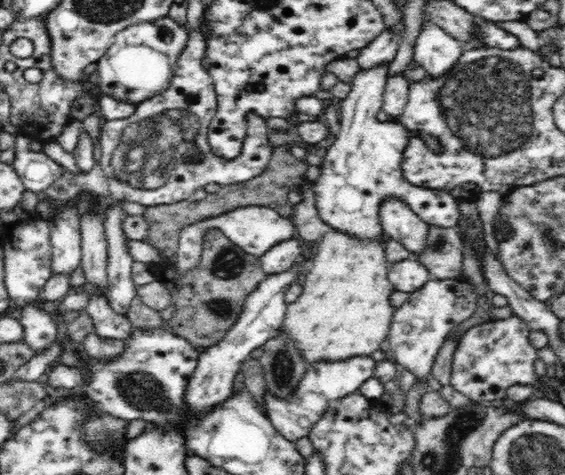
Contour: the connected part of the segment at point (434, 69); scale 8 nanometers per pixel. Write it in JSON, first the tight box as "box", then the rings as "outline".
{"box":[413,20,464,78],"outline":[[[428,20],[413,47],[413,61],[426,70],[428,77],[438,78],[455,67],[464,50],[460,42]]]}

